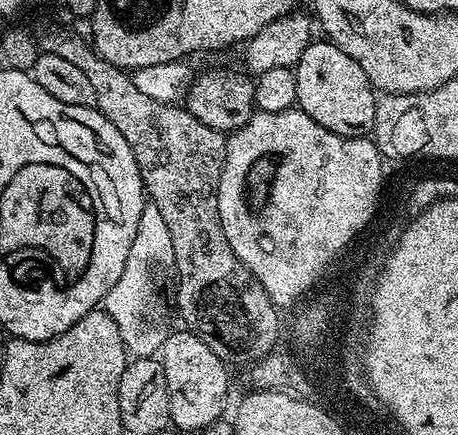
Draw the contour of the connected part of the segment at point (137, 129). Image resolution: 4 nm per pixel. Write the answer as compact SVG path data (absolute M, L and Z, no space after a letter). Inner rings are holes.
M48 21L40 30L35 30L34 36L40 52L59 55L88 76L94 87L95 108L106 115L106 119L110 119L110 123L122 131L122 139L130 143L147 200L158 207L158 212L166 222L166 231L170 231L170 257L176 260L176 309L181 319L188 324L185 325L187 332L196 333L198 339L202 339L210 351L219 353L229 366L247 367L253 361L261 361L277 348L280 317L276 314L279 313L277 306L268 298L258 279L242 264L238 255L234 255L234 247L230 247L226 231L222 231L222 219L218 219L218 183L226 159L225 134L214 131L214 127L206 127L206 123L198 123L198 119L194 119L186 107L176 103L167 105L158 99L150 99L150 95L142 95L142 91L134 87L131 76L125 70L106 63L106 59L96 53L85 34L83 37L56 21Z

